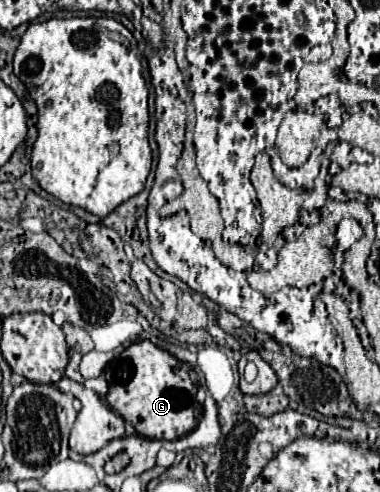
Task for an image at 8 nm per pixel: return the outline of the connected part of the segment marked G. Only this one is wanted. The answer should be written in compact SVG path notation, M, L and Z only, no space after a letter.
M138 341L122 351L112 363L106 365L104 377L110 385L110 407L128 421L138 435L150 439L178 439L198 425L194 417L196 407L196 383L190 379L188 367L174 355L158 349L150 341Z

